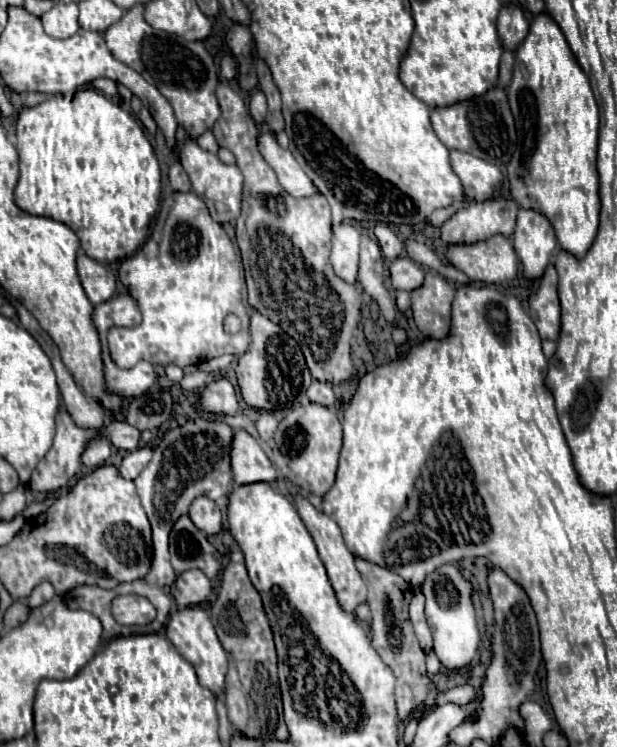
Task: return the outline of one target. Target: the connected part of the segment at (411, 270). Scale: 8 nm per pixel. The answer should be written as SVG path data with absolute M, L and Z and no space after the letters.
M398 258L390 266L390 276L392 276L392 286L396 290L406 290L406 292L420 288L424 282L424 270L410 258Z

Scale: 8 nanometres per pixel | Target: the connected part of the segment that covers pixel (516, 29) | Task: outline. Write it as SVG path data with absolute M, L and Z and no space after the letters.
M508 2L506 6L502 6L500 14L498 14L498 34L502 38L504 48L514 50L528 32L528 20L522 12L522 8L516 2Z

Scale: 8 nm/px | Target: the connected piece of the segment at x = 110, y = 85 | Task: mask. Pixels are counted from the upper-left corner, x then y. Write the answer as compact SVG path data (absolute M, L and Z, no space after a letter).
M96 78L96 80L92 80L90 84L92 84L92 88L104 92L106 96L114 96L114 94L118 94L118 90L116 90L116 82L110 80L110 78Z

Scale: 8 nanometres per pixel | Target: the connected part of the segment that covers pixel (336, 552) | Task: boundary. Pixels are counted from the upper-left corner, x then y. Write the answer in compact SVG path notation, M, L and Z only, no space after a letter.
M296 496L296 510L298 510L304 526L308 528L308 532L310 532L310 536L312 536L316 548L318 548L320 560L324 562L324 568L326 568L326 574L328 574L330 584L334 588L334 594L338 598L338 604L342 606L342 610L354 612L358 604L366 602L366 584L362 582L356 566L354 566L354 556L348 552L338 524L330 516L326 516L324 512L316 510L304 496Z

